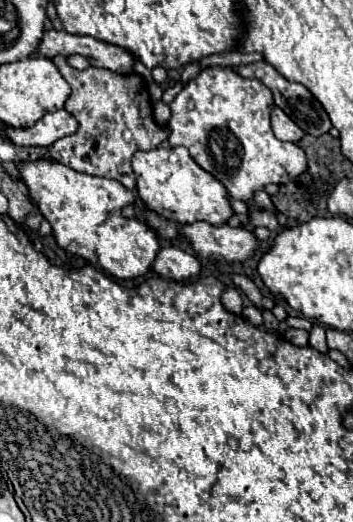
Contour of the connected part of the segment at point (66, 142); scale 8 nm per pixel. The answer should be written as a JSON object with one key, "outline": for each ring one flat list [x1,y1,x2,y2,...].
{"outline":[[55,57,53,63,57,65,63,79,71,85,71,97,67,99,65,109,79,121,79,131,71,137,55,141,49,147,49,155,75,171,115,179,127,189,133,189,133,155,137,151,155,149,169,135,169,129,159,129,153,119,153,105,143,77,137,73,119,75,99,67,77,71,63,57]]}

